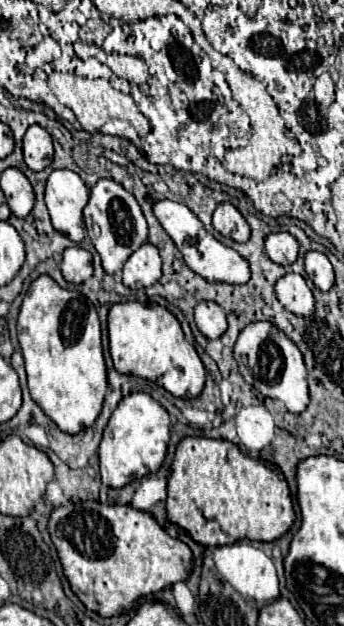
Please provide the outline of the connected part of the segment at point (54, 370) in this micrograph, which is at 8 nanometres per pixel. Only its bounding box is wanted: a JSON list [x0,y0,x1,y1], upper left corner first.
[18,276,108,434]

